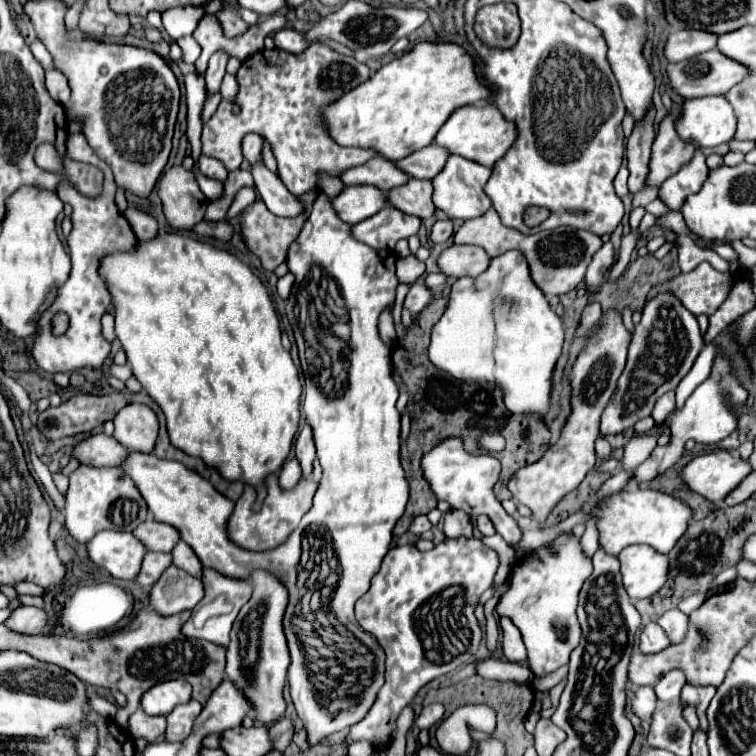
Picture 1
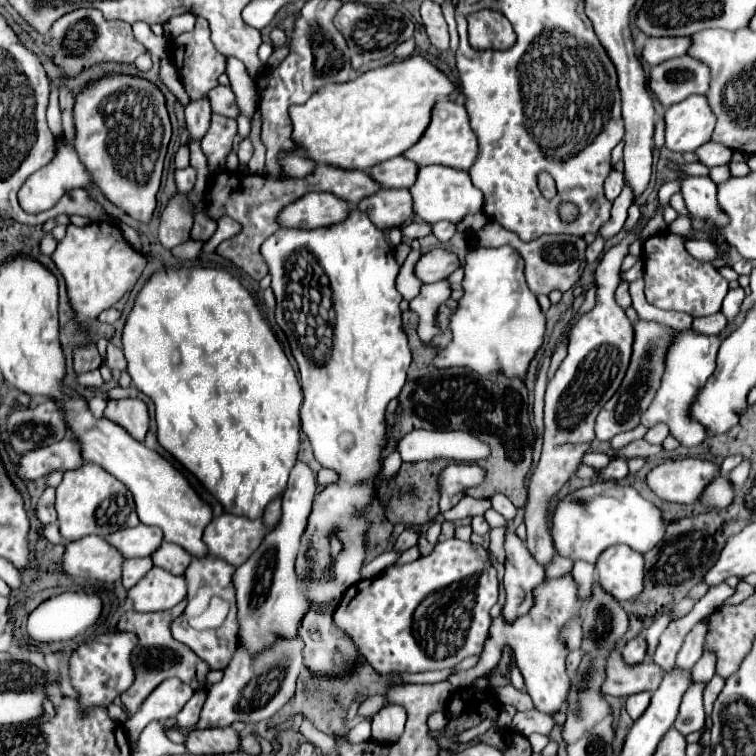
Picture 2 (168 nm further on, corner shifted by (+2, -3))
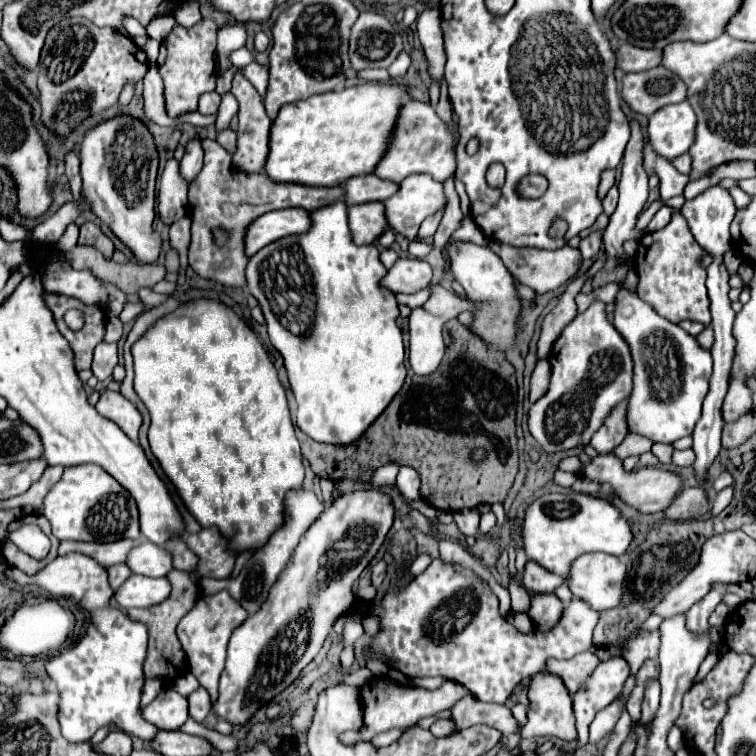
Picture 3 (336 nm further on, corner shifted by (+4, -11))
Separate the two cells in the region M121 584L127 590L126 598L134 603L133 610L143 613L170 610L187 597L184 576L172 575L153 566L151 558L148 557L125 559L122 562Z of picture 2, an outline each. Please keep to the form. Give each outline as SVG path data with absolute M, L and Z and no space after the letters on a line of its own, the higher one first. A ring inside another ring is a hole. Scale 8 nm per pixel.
M148 557L125 559L122 562L121 584L126 590L131 589L152 567L151 558Z
M153 566L146 576L131 589L127 589L127 599L133 601L133 610L149 613L167 611L183 602L187 596L183 575L172 575L162 568Z

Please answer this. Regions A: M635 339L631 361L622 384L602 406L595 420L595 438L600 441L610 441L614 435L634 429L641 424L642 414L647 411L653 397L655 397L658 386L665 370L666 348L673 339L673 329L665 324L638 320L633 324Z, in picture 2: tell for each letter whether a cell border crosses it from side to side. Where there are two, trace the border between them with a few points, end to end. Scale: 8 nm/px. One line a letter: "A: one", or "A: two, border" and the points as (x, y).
A: one

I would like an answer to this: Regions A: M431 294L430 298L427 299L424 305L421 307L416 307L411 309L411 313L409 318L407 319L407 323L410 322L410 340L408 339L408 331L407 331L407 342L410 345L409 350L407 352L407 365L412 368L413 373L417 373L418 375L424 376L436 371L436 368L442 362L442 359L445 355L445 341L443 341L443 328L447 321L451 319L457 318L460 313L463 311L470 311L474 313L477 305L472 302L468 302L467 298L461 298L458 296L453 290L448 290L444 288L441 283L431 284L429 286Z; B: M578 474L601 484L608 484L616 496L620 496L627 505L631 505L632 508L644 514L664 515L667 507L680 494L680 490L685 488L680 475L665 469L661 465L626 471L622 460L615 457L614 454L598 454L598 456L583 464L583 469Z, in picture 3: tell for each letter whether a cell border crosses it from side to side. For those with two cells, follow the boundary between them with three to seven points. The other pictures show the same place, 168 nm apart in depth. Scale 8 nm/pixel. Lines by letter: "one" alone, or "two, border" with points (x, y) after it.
A: one
B: one

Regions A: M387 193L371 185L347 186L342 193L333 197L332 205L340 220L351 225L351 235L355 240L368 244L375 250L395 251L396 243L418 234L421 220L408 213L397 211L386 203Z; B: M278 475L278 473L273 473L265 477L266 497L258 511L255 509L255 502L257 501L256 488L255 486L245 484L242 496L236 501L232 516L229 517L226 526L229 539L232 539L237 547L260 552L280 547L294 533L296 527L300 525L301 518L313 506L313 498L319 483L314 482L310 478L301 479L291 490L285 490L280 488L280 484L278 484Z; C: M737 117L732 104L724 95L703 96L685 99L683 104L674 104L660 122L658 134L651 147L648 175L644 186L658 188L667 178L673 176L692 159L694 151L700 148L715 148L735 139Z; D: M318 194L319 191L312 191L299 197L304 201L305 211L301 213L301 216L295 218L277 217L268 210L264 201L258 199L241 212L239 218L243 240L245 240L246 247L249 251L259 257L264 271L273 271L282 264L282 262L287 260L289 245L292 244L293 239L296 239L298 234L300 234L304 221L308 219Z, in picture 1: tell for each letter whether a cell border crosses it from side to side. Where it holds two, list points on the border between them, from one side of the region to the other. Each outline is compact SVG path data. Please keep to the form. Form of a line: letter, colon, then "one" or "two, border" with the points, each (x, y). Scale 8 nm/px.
A: two, border (387, 206), (382, 207), (362, 221), (351, 225)
B: one
C: two, border (683, 104), (680, 116), (675, 123), (675, 130), (681, 138), (688, 140), (696, 148)
D: one

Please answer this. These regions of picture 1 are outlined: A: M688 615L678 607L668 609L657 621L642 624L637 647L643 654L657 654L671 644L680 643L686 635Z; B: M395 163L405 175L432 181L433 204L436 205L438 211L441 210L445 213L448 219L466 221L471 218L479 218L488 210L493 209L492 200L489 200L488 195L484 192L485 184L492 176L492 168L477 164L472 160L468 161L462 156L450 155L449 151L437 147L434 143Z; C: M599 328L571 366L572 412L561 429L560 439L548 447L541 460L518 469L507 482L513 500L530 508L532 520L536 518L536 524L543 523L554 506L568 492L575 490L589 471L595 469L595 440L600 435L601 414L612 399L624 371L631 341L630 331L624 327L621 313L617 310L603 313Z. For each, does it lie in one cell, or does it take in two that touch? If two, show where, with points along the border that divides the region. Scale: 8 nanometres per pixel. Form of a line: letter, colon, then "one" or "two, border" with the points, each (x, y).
A: two, border (657, 621), (664, 632), (671, 643)
B: two, border (449, 154), (443, 167), (432, 180)
C: one

